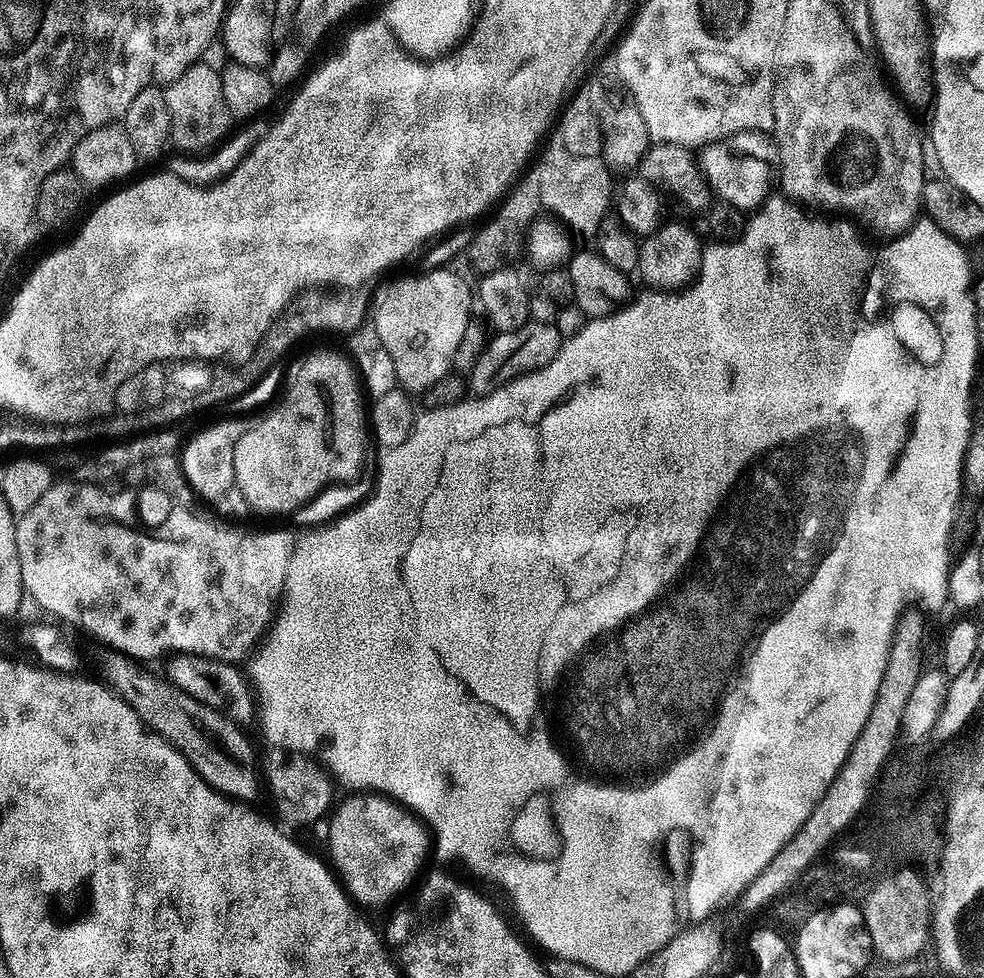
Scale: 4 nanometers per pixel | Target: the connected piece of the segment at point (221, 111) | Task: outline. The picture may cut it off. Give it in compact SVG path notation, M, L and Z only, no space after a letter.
M204 63L191 64L186 71L178 74L178 78L174 78L172 84L164 88L166 110L170 110L170 140L184 154L200 154L219 145L229 135L228 127L234 124L222 94L221 69L211 68Z

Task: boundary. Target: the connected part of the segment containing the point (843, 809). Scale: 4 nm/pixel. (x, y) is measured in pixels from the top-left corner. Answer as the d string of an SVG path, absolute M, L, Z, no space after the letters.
M912 611L901 612L900 619L896 622L886 670L882 676L882 686L878 688L878 698L874 700L870 718L866 718L866 726L862 726L862 734L858 734L846 762L834 779L827 783L820 799L813 805L810 818L797 827L794 838L790 838L790 842L786 842L786 846L782 846L782 850L774 854L766 870L762 870L758 878L750 882L746 894L753 898L750 904L752 909L759 911L762 901L767 900L768 896L772 896L776 889L780 889L786 882L793 878L800 880L804 876L803 872L815 860L817 863L823 857L825 849L861 815L868 804L885 764L893 755L892 747L895 746L896 739L901 739L906 698L910 698L912 683L922 668L919 656L924 642L924 616L920 612Z

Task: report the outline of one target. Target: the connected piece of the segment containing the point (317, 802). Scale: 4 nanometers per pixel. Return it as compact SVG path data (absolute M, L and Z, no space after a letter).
M273 747L268 761L263 761L262 776L266 788L272 791L272 800L284 820L292 824L312 824L315 820L323 821L333 807L333 777L319 759L301 754L293 754L285 749Z

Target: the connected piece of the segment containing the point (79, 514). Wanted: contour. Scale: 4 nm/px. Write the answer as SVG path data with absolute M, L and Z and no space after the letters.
M60 482L53 483L50 490L46 490L46 494L42 494L42 498L38 498L38 502L34 502L34 506L26 513L23 513L15 521L16 538L17 538L17 554L18 562L21 563L21 582L23 584L23 591L26 593L27 599L32 599L38 607L44 612L49 612L53 621L59 622L61 625L73 624L76 628L81 628L88 636L93 636L100 644L105 644L108 648L113 648L116 652L121 652L124 656L133 656L136 660L156 660L159 656L164 656L167 652L169 654L191 654L194 656L204 656L207 660L223 660L226 664L236 664L244 660L252 652L252 647L256 643L261 643L262 637L273 627L274 617L278 612L278 605L281 603L284 587L286 586L287 574L290 570L290 558L293 552L297 551L298 544L292 541L292 536L288 532L239 532L236 528L227 528L224 524L215 524L212 520L203 520L200 516L195 516L197 513L191 508L177 508L173 507L172 513L168 520L157 528L148 530L144 536L136 536L137 521L134 519L134 496L131 492L116 492L113 496L103 496L101 489L95 484L81 484L77 482L69 482L70 484L60 484Z

